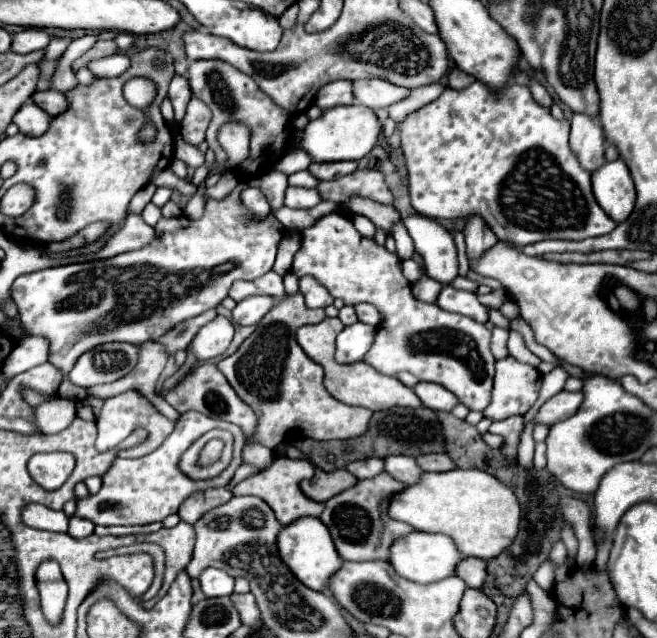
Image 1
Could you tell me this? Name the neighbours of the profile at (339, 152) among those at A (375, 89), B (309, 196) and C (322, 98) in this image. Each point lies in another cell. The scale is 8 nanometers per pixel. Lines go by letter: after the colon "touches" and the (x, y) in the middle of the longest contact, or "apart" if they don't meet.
A: touches (365, 105)
B: apart
C: touches (338, 105)

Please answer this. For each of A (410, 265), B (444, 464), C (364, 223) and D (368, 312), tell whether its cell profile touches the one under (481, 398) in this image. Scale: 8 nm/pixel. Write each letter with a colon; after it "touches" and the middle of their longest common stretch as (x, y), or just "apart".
A: touches (403, 274)
B: apart
C: touches (357, 229)
D: touches (374, 307)

